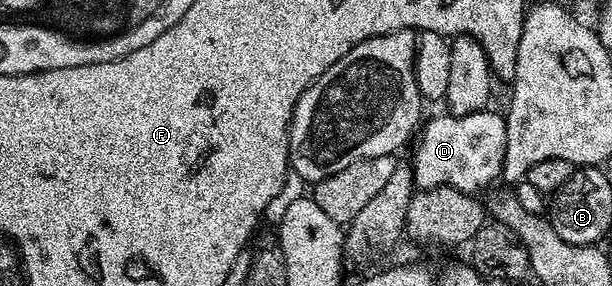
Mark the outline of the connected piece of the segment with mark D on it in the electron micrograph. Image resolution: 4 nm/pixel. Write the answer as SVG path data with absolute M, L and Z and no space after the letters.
M485 108L462 117L442 114L425 121L417 137L414 160L410 162L419 189L448 186L476 194L492 180L499 179L507 146L507 126L500 112L490 111Z

